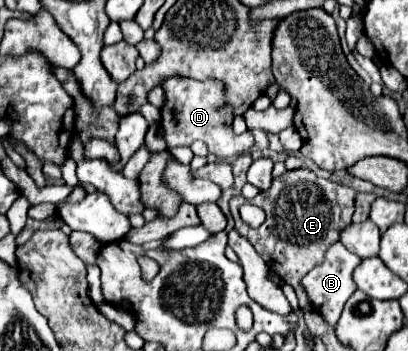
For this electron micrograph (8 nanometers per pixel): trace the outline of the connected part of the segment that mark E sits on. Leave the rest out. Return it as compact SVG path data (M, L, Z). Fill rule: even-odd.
M300 167L296 171L286 171L284 175L274 177L272 187L258 193L250 201L252 205L264 209L266 213L266 221L258 229L252 229L240 219L238 209L244 203L244 197L238 195L230 199L230 211L236 221L236 231L250 241L256 253L268 263L272 273L276 273L284 283L294 287L302 311L312 311L312 305L300 281L310 269L322 263L326 249L332 243L336 243L340 239L340 233L352 223L354 197L356 197L354 189L322 179L310 169Z

